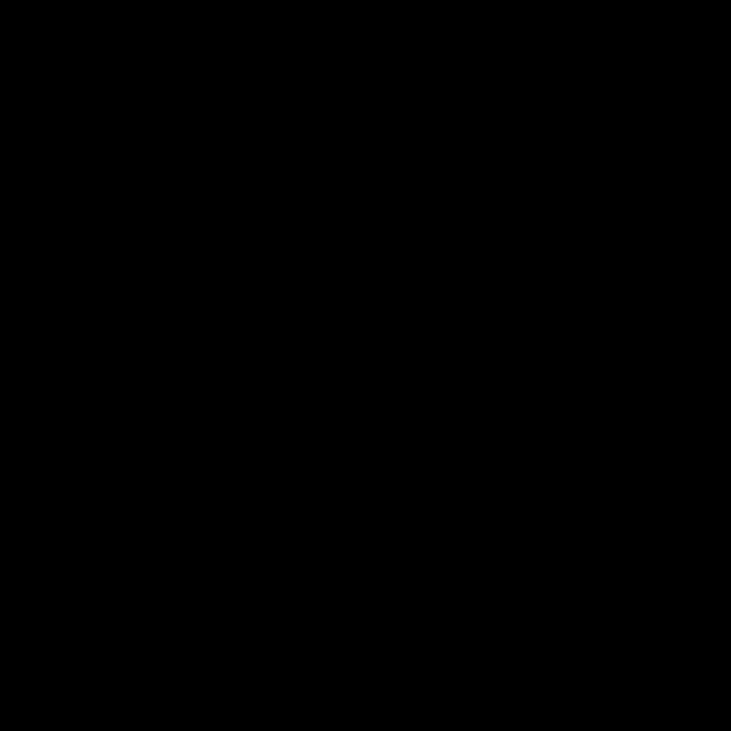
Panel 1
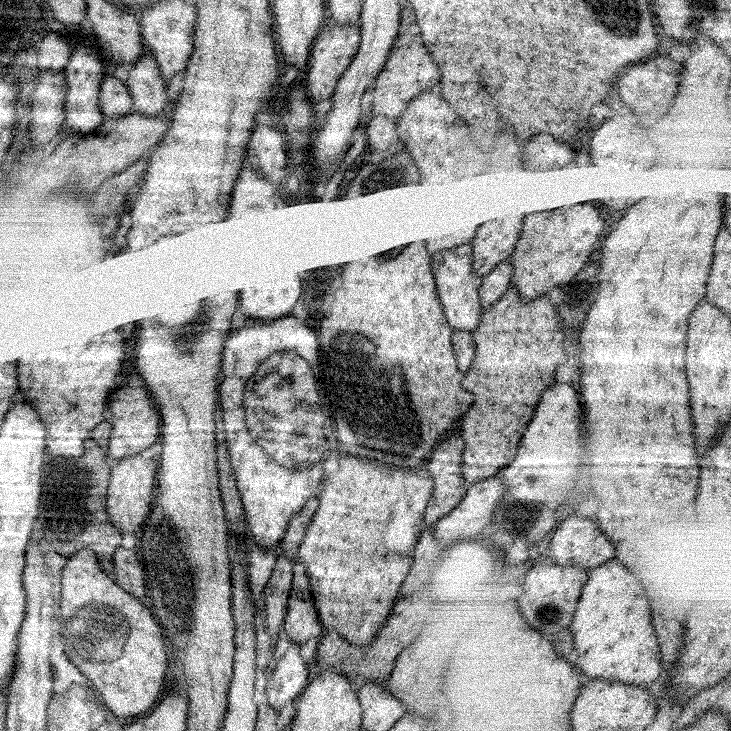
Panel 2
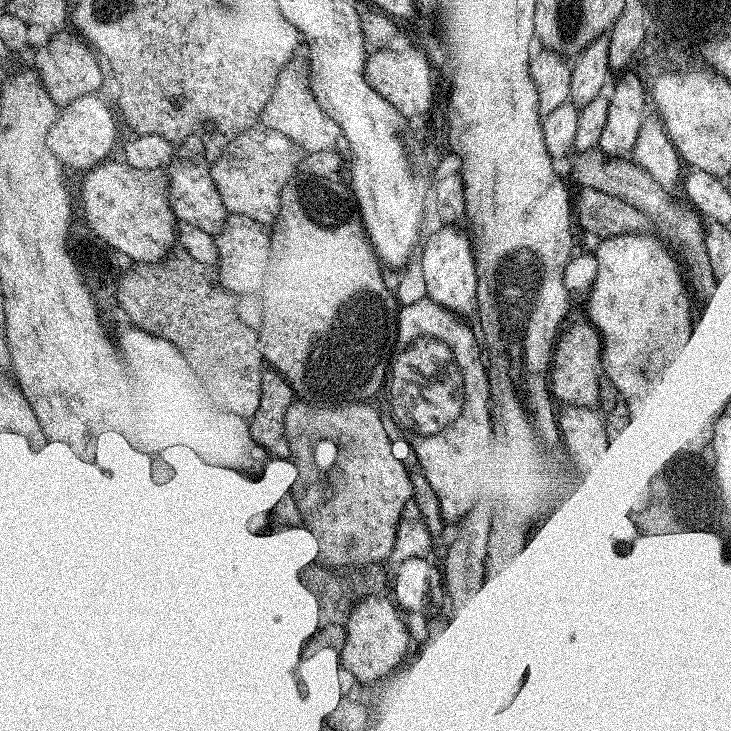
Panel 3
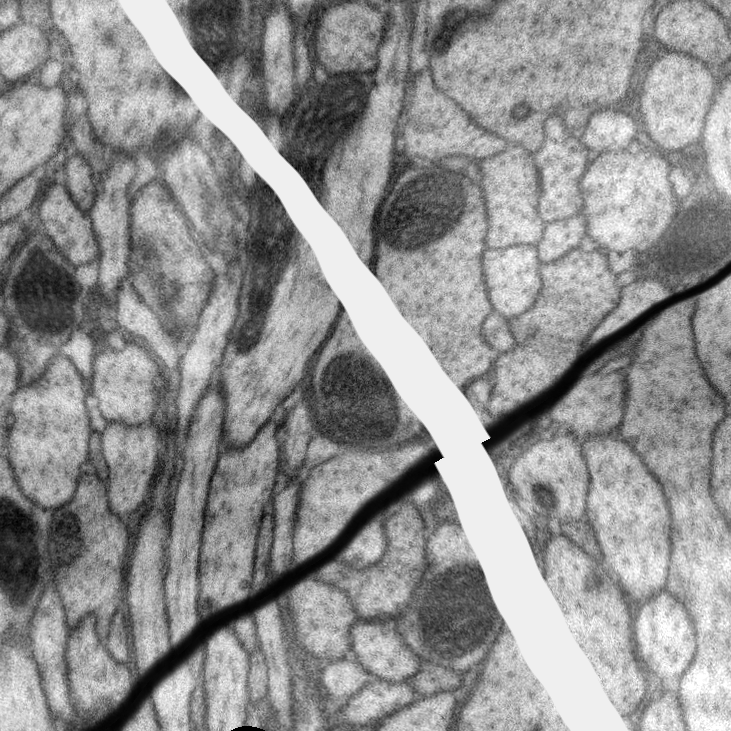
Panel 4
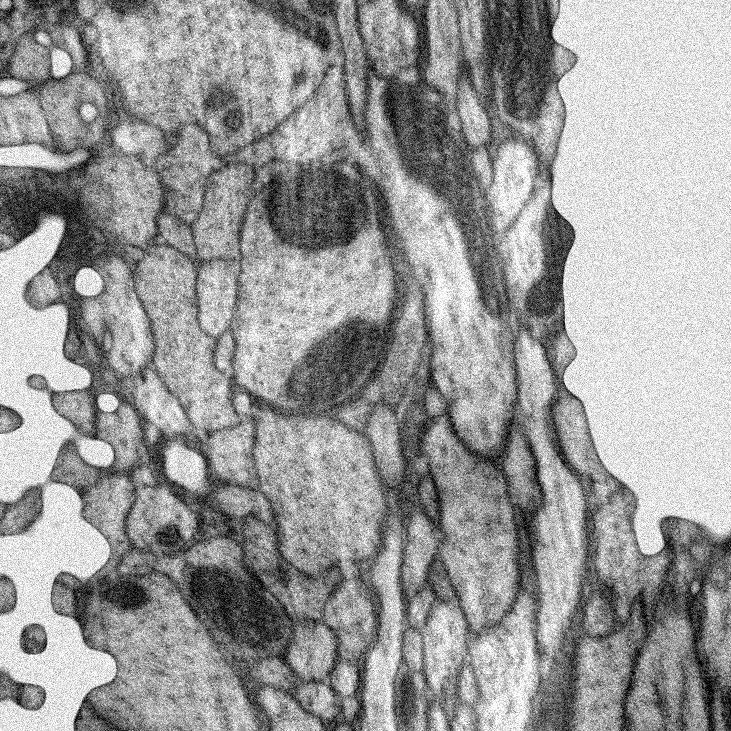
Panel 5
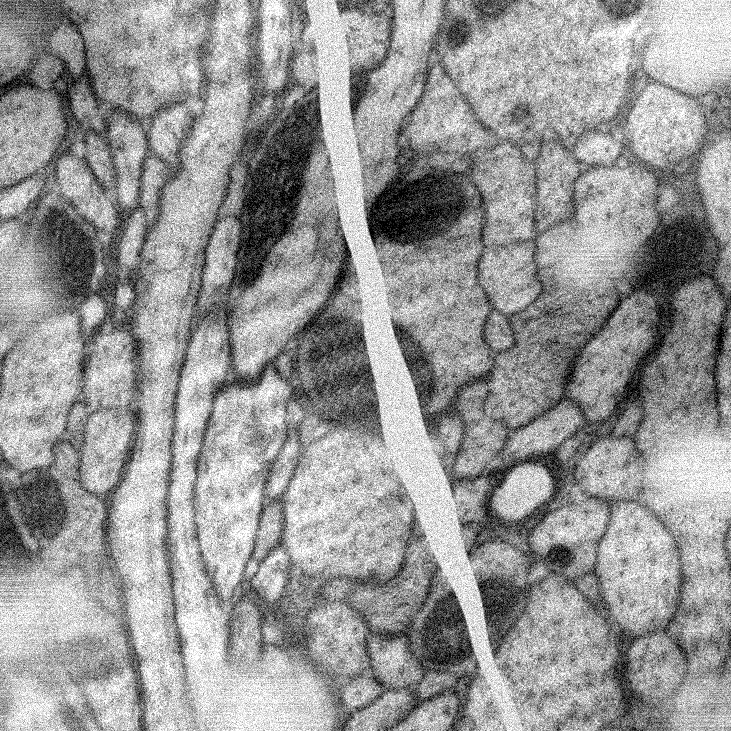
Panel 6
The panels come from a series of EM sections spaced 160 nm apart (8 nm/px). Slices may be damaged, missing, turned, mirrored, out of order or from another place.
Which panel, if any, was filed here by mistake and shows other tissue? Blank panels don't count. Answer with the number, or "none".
none

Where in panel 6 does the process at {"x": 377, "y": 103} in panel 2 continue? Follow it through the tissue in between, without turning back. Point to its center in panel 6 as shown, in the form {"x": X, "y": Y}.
{"x": 442, "y": 122}

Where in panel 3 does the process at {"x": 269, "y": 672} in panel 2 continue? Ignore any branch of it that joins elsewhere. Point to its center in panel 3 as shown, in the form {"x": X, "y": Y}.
{"x": 418, "y": 588}

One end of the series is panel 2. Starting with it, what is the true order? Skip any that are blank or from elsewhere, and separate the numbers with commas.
2, 3, 6, 4, 5

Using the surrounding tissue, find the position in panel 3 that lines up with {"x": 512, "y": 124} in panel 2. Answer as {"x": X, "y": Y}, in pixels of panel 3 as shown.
{"x": 194, "y": 140}

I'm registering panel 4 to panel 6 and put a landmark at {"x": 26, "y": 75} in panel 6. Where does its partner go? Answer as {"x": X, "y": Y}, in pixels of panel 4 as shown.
{"x": 23, "y": 79}

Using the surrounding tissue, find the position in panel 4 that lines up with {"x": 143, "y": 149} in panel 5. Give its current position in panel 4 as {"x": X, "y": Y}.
{"x": 611, "y": 133}

